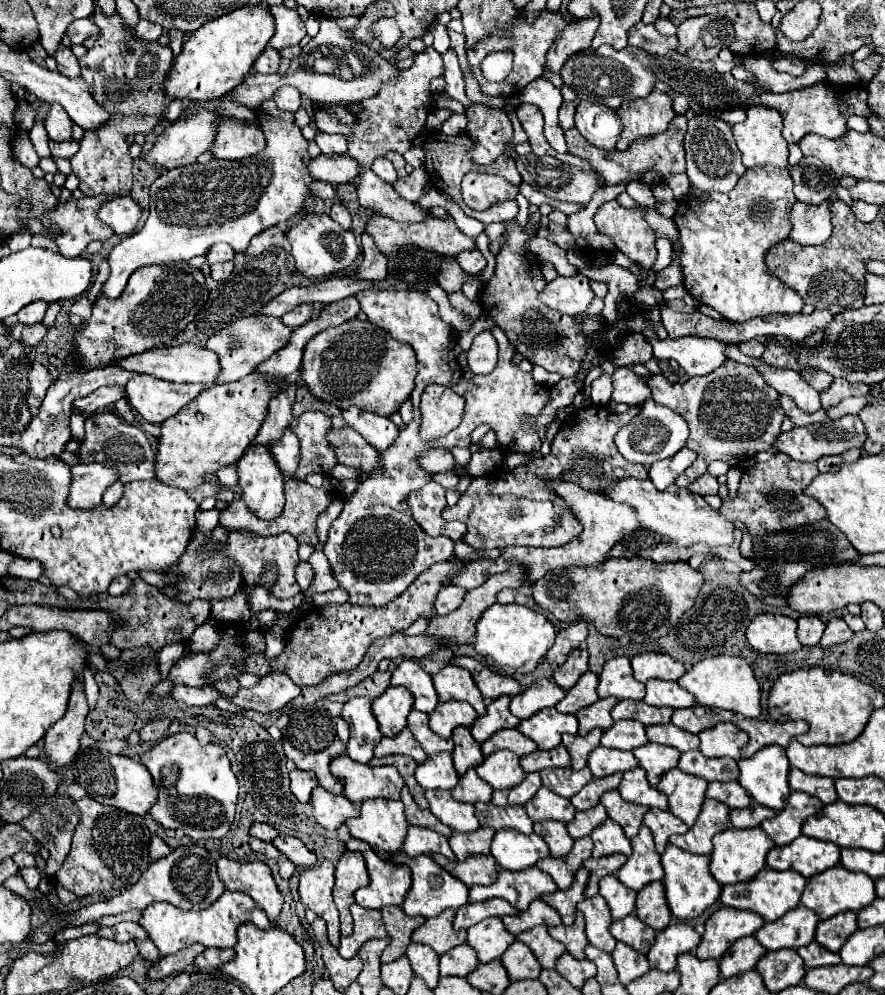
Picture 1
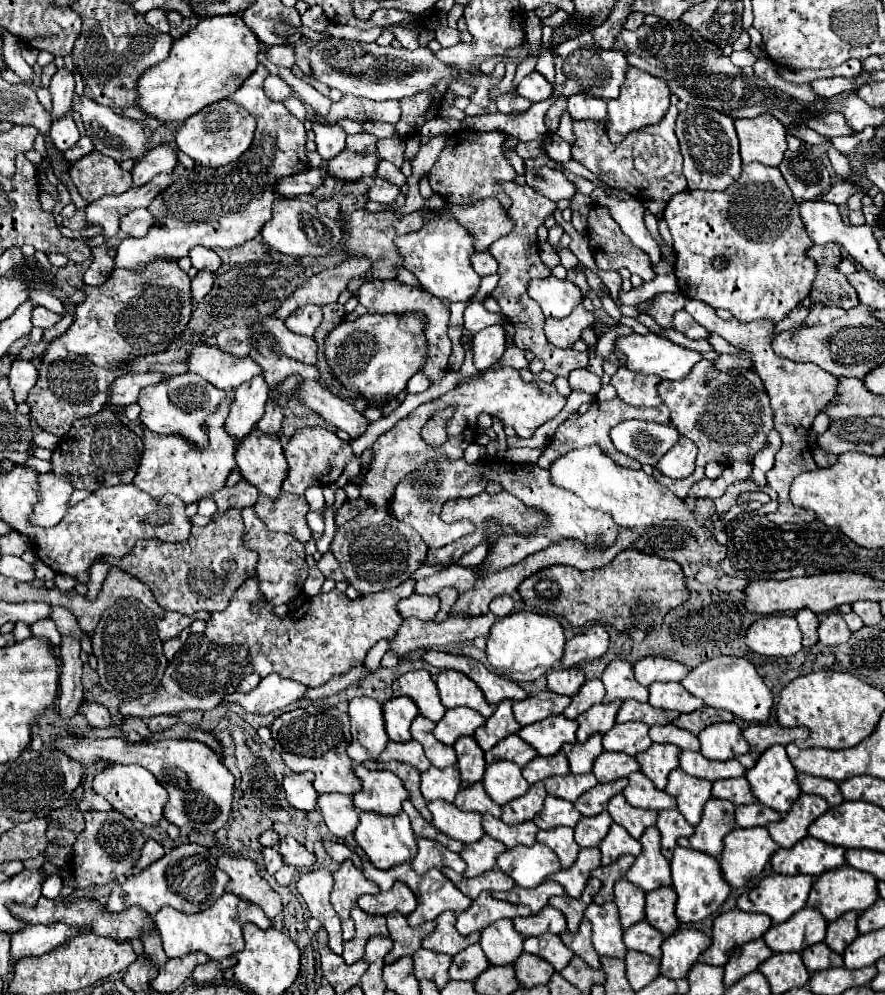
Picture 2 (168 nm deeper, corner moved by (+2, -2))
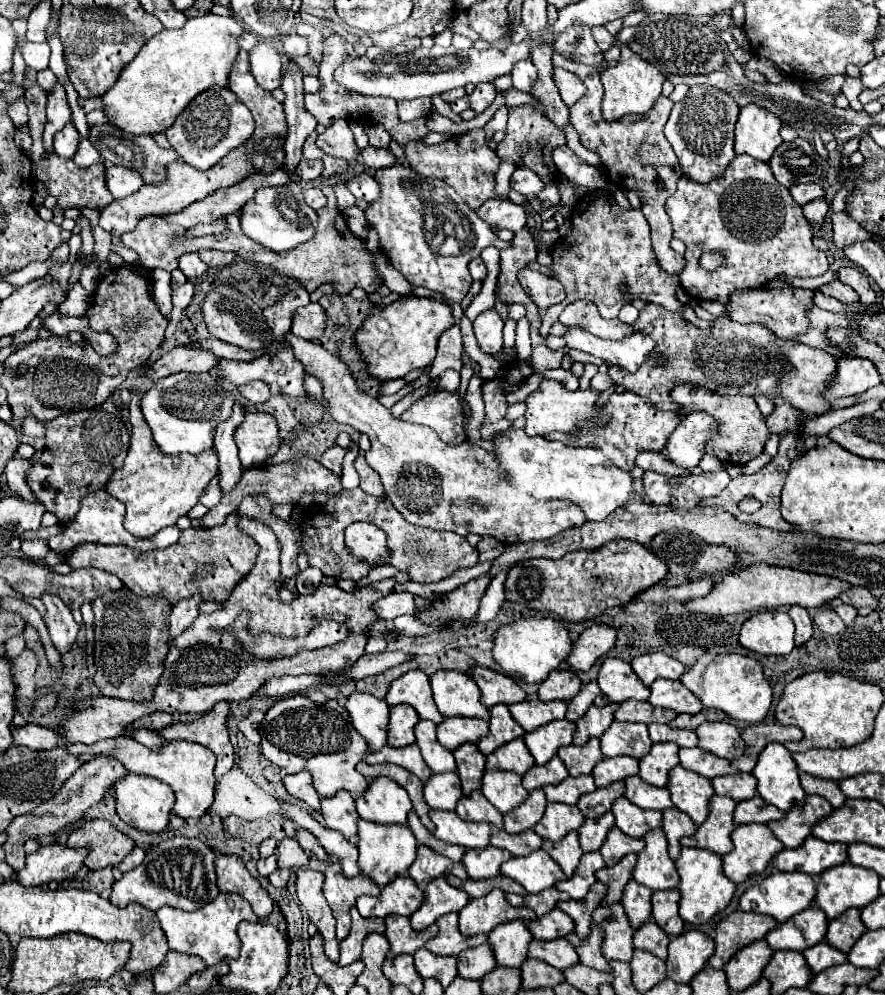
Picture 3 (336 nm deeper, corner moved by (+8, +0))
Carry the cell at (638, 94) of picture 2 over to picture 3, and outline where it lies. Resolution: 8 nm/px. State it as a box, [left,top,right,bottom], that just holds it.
[602,46,664,122]

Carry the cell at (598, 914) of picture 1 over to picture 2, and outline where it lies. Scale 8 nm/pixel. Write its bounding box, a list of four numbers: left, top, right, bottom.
[584,902,628,958]

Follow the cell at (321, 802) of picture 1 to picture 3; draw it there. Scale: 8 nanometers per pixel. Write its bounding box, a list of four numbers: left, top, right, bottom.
[320,790,360,840]

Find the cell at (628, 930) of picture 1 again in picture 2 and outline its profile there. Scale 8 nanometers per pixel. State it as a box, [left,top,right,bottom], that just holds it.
[624,920,664,958]

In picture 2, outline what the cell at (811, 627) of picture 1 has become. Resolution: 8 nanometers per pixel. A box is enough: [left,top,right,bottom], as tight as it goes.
[796,610,818,648]

